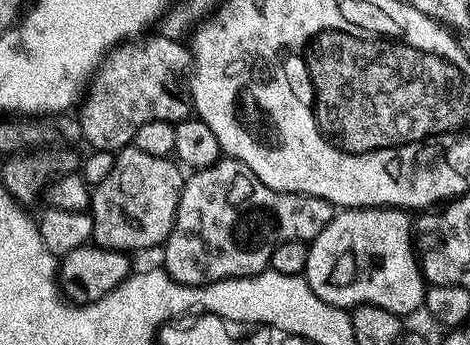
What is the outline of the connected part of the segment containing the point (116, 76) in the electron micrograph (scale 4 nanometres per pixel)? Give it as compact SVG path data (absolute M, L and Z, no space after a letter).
M158 32L119 43L103 57L81 99L77 117L82 141L87 141L92 151L118 152L134 143L137 128L141 128L141 124L149 124L149 120L177 123L192 117L191 96L185 81L192 65L191 51L180 39L166 38Z

